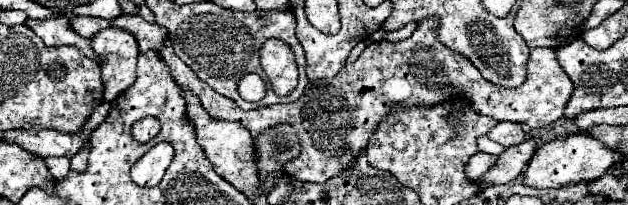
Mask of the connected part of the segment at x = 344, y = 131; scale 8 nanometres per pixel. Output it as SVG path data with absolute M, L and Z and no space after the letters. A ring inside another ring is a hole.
M429 17L417 25L409 39L399 43L375 41L361 53L361 57L353 65L343 67L337 77L329 81L311 81L305 87L305 93L295 103L261 107L255 111L241 111L235 101L209 89L209 85L205 85L205 81L201 81L173 53L169 39L165 39L159 53L169 65L177 85L183 91L195 93L201 99L201 105L211 113L211 117L241 123L245 129L251 131L253 139L257 139L261 131L277 123L293 125L301 139L301 155L299 159L287 163L285 171L291 177L309 183L323 183L331 177L341 175L345 167L349 169L357 159L357 153L367 149L373 133L377 131L377 125L381 123L385 113L393 111L393 107L439 105L443 101L449 101L449 97L461 97L471 103L475 113L493 117L495 121L545 127L563 117L565 105L573 93L573 83L559 67L555 49L531 49L525 83L519 89L503 89L485 81L469 59L441 45L435 31L437 17Z

